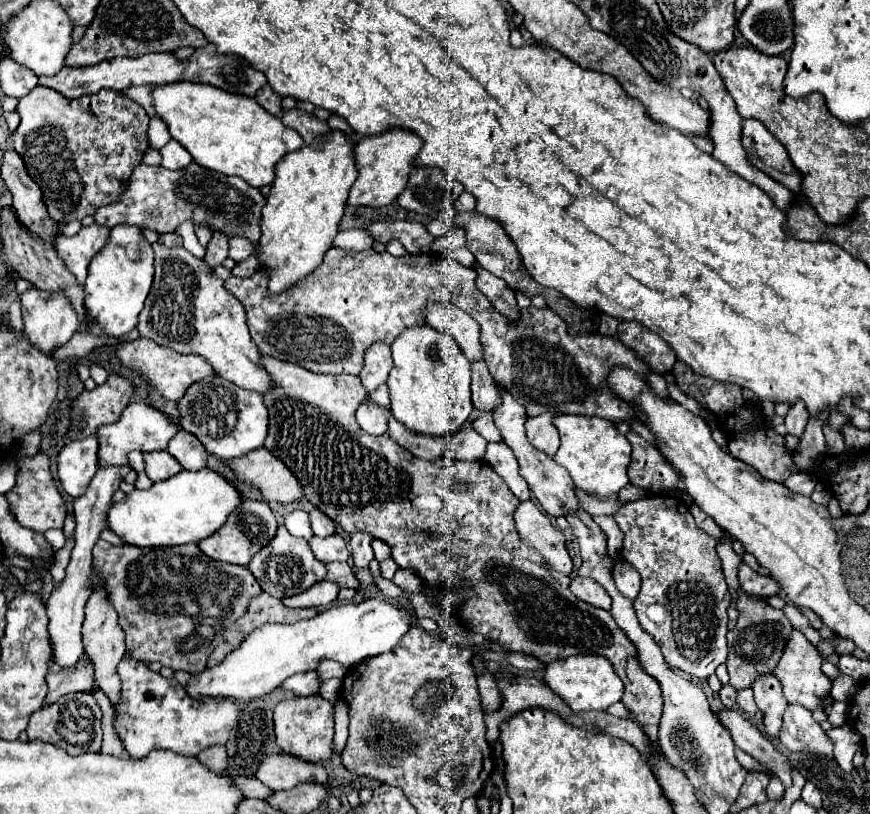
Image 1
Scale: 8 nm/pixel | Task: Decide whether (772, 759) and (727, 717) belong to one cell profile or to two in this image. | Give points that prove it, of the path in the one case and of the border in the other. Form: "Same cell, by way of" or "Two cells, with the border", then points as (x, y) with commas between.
Same cell, by way of (769, 750)

